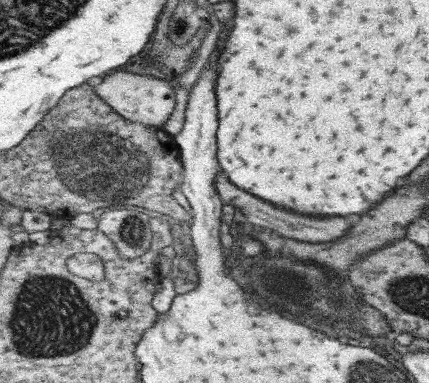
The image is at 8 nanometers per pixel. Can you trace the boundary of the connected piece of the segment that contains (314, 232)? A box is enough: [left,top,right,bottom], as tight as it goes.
[216,172,351,244]

